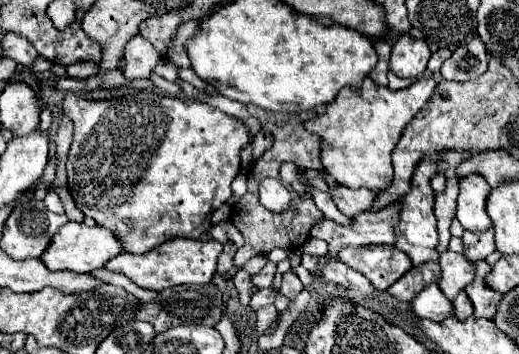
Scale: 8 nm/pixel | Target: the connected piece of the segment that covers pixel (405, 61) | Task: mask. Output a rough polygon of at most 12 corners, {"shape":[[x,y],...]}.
{"shape":[[403,34],[393,44],[389,70],[399,78],[423,76],[431,50]]}

